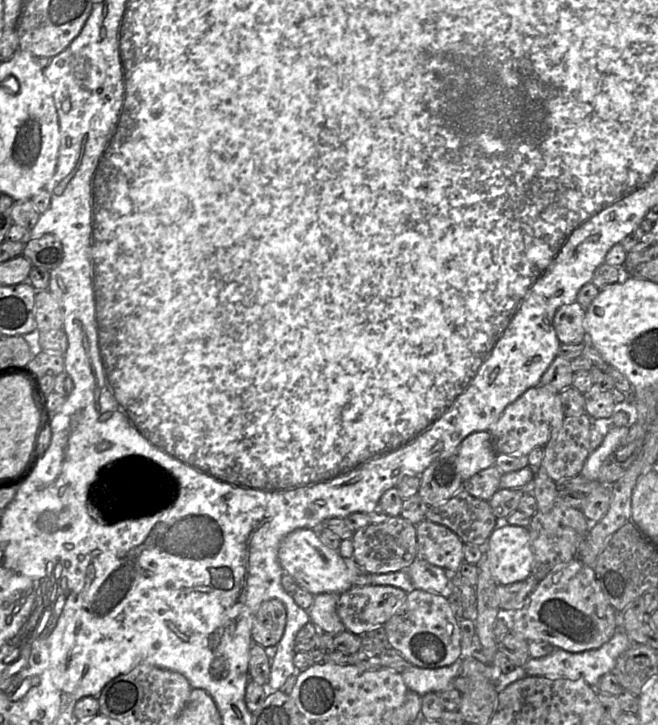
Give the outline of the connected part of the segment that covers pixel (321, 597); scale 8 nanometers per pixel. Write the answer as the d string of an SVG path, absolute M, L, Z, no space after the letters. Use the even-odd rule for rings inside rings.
M334 593L314 595L314 602L308 610L308 615L319 632L336 636L346 630L336 611L338 598L339 594Z

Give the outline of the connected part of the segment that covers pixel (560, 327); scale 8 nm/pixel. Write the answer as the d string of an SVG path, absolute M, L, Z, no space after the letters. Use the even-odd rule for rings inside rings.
M576 301L557 309L553 326L561 344L579 344L586 340L585 312Z

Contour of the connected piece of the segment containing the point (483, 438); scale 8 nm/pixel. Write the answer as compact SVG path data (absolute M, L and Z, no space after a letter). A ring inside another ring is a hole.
M489 431L469 434L456 452L457 469L464 481L495 464L496 452Z

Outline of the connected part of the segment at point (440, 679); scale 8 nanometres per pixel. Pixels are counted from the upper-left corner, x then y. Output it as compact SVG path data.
M462 659L449 666L421 668L410 665L402 673L402 679L409 691L424 696L429 692L441 692L453 687L453 681L460 675Z

